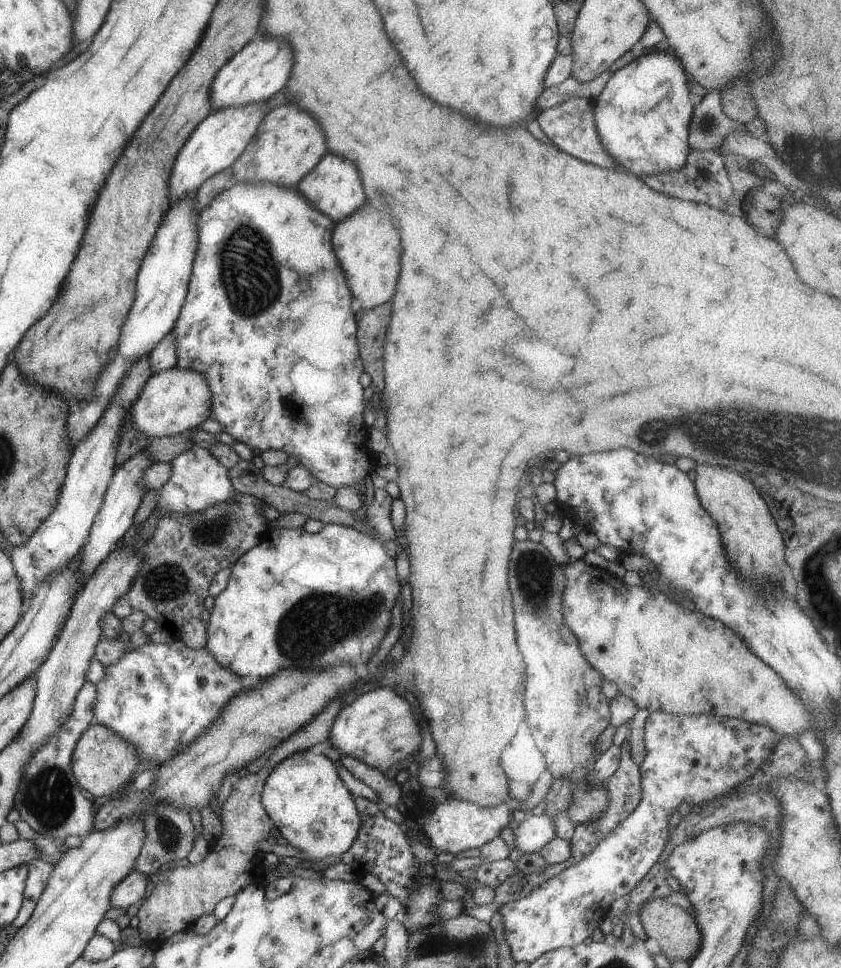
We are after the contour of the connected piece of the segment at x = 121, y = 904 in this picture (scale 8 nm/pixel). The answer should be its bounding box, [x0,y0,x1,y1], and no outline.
[110,870,153,909]

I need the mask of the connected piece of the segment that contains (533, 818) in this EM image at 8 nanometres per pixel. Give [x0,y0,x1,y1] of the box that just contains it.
[513,814,556,852]

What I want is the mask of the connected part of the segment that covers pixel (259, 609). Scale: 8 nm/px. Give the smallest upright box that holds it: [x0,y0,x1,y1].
[205,488,400,681]

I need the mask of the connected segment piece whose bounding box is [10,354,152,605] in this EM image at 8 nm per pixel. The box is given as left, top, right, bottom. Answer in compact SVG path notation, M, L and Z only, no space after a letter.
M150 354L142 356L140 360L134 360L126 378L122 380L120 388L116 390L112 402L104 410L104 416L98 420L98 424L92 428L92 432L86 434L84 440L74 446L74 451L68 461L66 478L58 502L56 502L56 510L42 522L37 532L30 536L26 546L15 546L11 551L10 558L13 559L14 570L21 579L24 605L28 605L36 586L42 580L54 576L54 572L60 570L62 566L70 564L87 541L89 530L102 508L104 495L116 470L115 458L120 444L122 420L128 418L132 402L140 396L148 378L152 378L148 356Z

